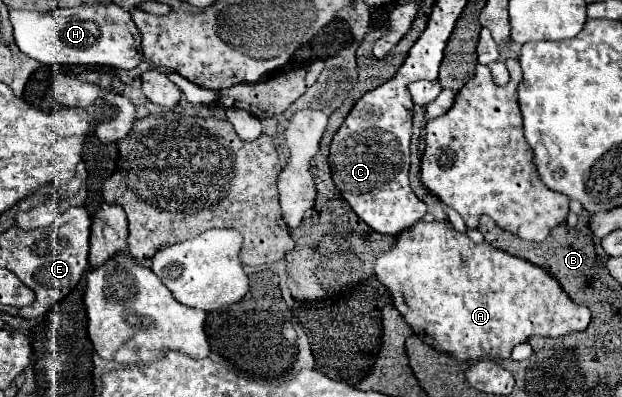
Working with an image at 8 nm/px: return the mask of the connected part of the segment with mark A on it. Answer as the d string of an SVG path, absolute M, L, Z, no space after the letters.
M418 220L400 232L392 248L376 258L374 274L378 282L390 290L394 308L402 314L412 332L434 350L458 362L482 358L504 360L510 358L514 346L528 342L530 336L566 336L590 324L590 310L574 304L550 272L524 258L492 248L488 242L474 244L466 234L446 222Z

